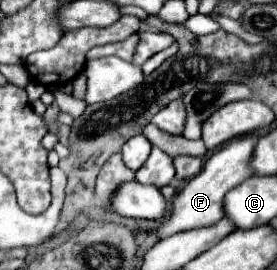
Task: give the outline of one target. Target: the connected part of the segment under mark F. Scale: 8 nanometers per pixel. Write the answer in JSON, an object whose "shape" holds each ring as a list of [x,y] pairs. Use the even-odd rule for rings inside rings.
{"shape":[[[238,137],[232,139],[230,143],[224,143],[224,147],[220,147],[212,157],[206,159],[202,171],[192,177],[176,195],[172,201],[172,213],[168,217],[164,217],[158,225],[158,239],[166,239],[174,233],[180,231],[188,231],[188,229],[196,229],[196,227],[210,227],[214,223],[218,223],[224,215],[222,215],[222,199],[224,195],[236,187],[238,183],[242,183],[244,179],[248,179],[252,175],[248,161],[250,155],[254,151],[258,137]]]}

